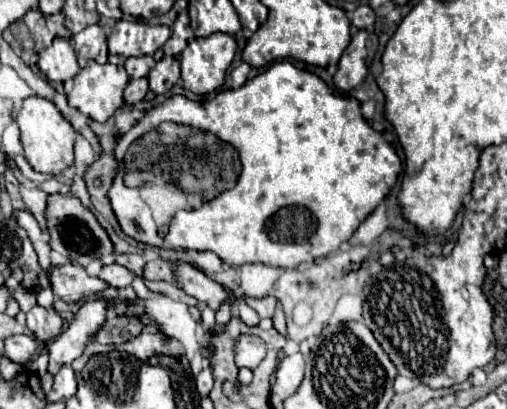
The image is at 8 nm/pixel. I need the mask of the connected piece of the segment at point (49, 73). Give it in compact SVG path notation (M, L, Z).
M56 37L50 47L40 51L38 67L40 67L42 75L54 83L72 79L80 71L70 41L60 39L60 37Z

